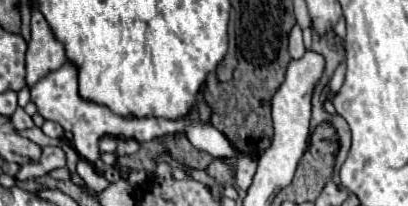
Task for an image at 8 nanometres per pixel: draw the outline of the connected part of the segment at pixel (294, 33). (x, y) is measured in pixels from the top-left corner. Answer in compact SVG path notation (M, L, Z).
M294 25L290 31L290 57L300 59L304 55L304 51L306 51L306 47L302 43L302 29L298 25Z

